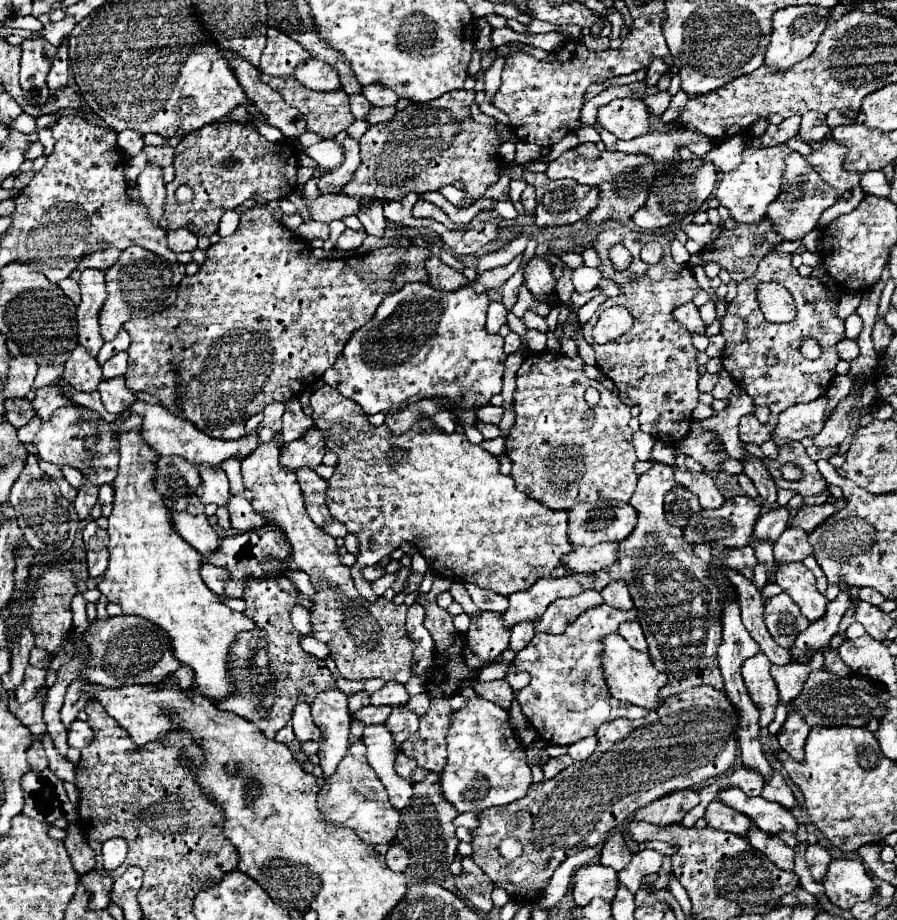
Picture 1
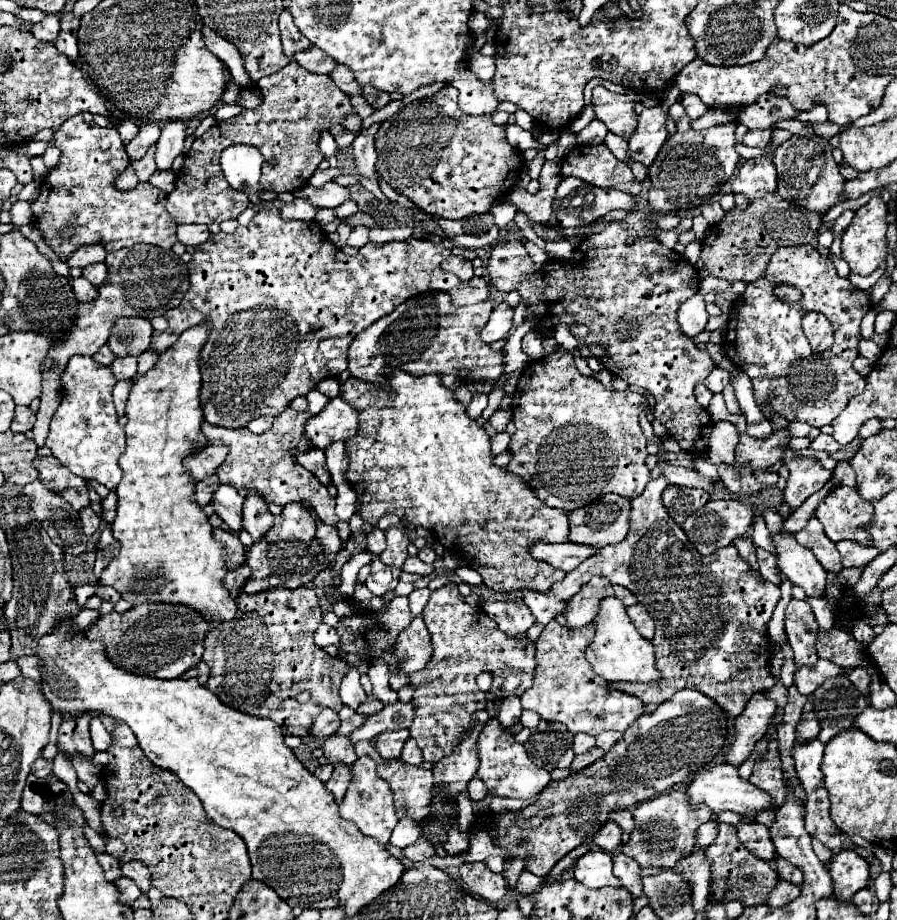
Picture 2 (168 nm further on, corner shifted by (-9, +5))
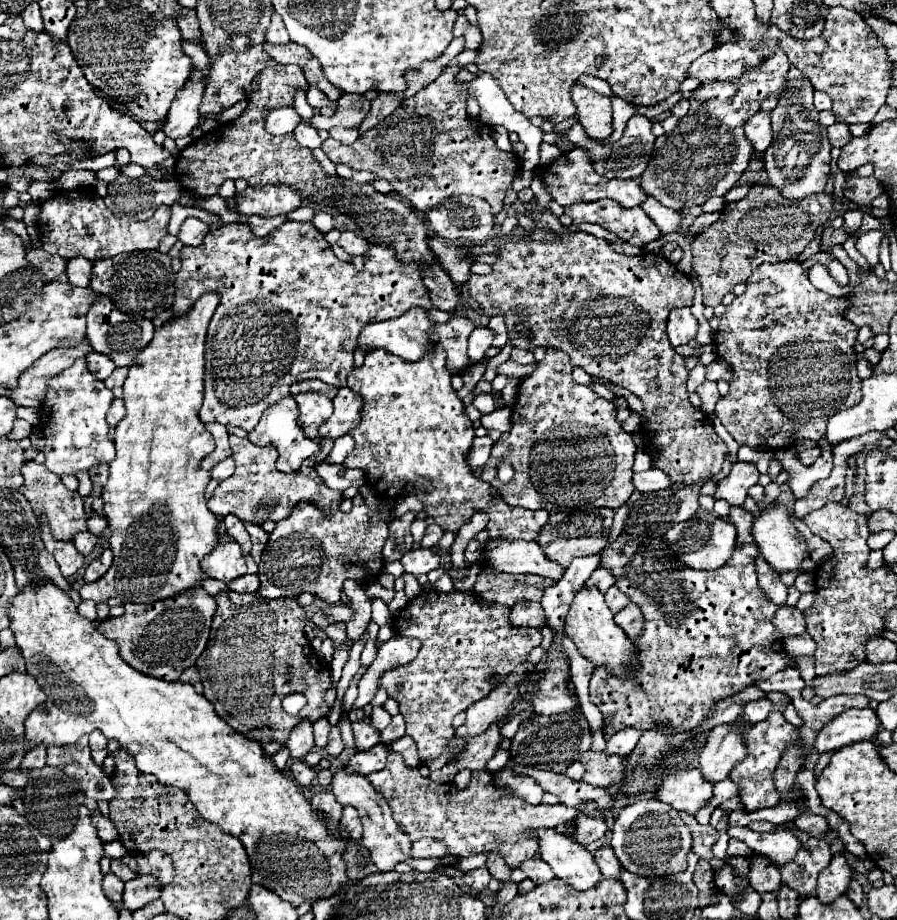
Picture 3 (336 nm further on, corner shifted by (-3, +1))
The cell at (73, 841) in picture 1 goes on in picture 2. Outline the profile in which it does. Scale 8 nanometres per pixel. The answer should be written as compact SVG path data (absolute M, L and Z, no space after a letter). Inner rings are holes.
M95 851L95 855L97 855L97 859L99 859L99 863L101 863L103 871L105 871L105 877L107 877L109 881L115 881L115 879L121 877L119 861L117 861L113 855L109 855L109 853L99 853L99 851Z

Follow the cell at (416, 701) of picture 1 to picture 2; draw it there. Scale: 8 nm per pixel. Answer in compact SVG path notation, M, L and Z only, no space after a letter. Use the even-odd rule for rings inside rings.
M397 701L393 705L385 705L383 711L371 715L367 719L367 723L357 729L355 733L351 733L351 741L357 743L361 739L373 739L375 735L383 733L383 731L391 731L391 729L403 729L403 727L411 727L411 719L415 717L415 703L403 703Z

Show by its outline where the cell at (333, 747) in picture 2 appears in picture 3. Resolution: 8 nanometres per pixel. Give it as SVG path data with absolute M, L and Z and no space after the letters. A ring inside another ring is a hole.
M339 769L333 775L331 789L333 789L333 793L335 793L335 797L341 805L353 805L361 813L361 821L363 821L361 843L371 851L371 859L373 859L373 863L377 865L379 871L393 871L393 867L401 861L409 863L411 869L415 869L419 873L431 873L431 871L439 871L439 869L445 867L445 863L441 859L435 859L435 857L433 859L413 859L411 857L409 837L399 831L399 825L393 821L387 801L381 797L381 793L377 793L373 789L373 785L369 783L367 777L357 775L357 773L349 775L349 773L345 773L345 769Z

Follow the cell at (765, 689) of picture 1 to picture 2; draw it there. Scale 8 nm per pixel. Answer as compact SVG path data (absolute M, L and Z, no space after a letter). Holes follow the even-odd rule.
M765 691L753 693L745 711L735 719L737 733L731 743L729 753L725 755L727 763L739 767L749 757L753 745L767 733L767 727L771 723L775 709L777 709L775 701L769 699Z

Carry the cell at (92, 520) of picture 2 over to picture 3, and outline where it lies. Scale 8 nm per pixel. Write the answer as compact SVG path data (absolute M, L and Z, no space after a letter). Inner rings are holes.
M83 531L83 533L79 533L79 535L75 537L73 543L75 543L77 551L79 551L83 557L87 557L87 555L93 551L93 547L95 547L97 537L95 537L93 533L89 533L89 531Z

